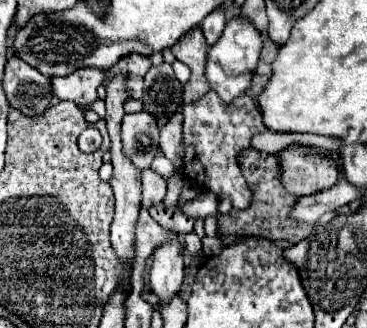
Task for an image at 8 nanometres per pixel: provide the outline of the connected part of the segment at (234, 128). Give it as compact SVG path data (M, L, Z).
M213 91L203 99L183 107L183 177L215 193L219 199L231 199L233 209L247 209L251 203L251 191L241 175L237 163L237 151L251 147L251 139L263 133L265 123L259 107L249 95L241 95L233 103L225 105Z

